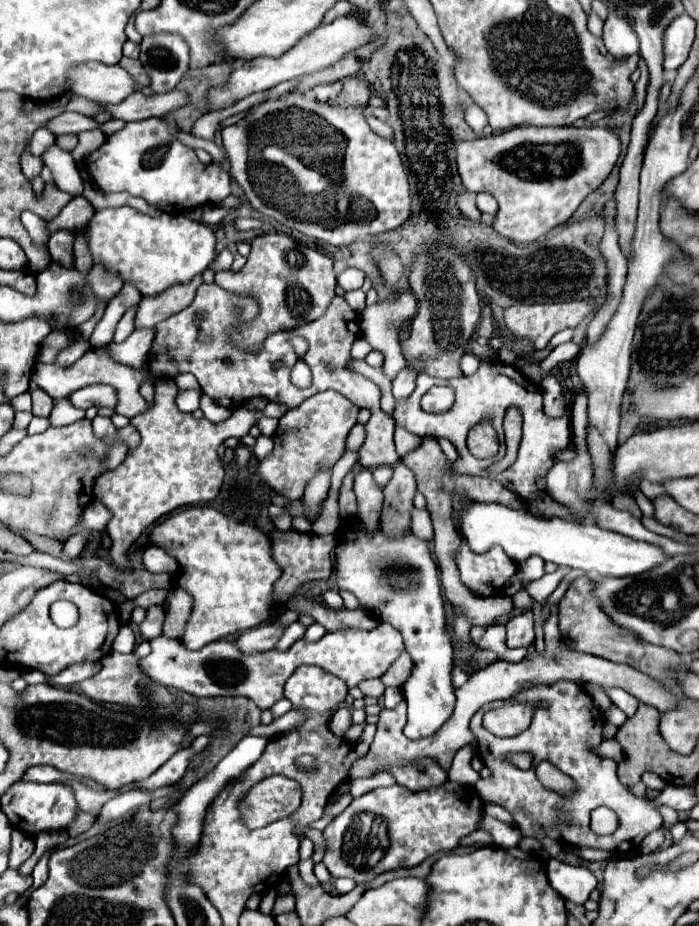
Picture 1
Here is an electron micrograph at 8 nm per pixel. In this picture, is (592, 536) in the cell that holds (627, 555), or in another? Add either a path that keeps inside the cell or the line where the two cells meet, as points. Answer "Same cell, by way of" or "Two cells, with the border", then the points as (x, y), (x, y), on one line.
Same cell, by way of (611, 546)

